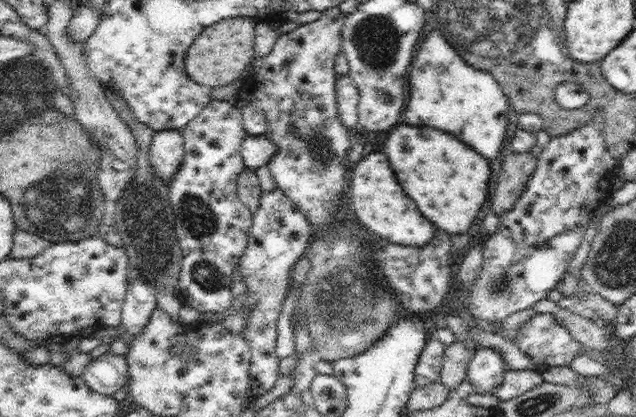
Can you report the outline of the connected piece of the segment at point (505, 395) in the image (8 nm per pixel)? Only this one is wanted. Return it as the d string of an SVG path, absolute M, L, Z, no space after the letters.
M507 369L503 382L495 388L495 397L501 401L519 397L522 393L527 393L537 384L543 383L543 377L535 370L527 369Z

